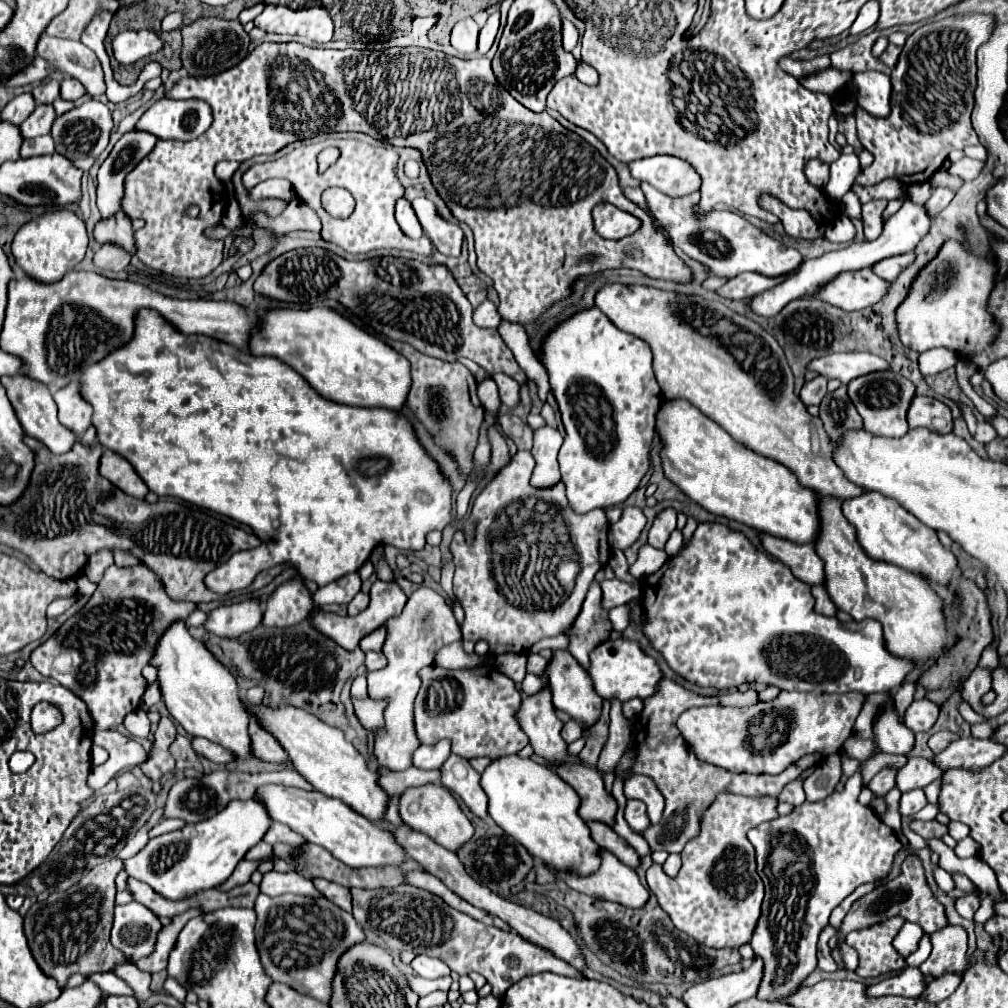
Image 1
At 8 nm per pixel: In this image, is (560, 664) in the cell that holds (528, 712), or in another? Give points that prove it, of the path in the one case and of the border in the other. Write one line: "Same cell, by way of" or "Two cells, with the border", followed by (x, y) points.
Two cells, with the border (546, 684), (548, 684), (551, 688), (553, 703), (556, 709)

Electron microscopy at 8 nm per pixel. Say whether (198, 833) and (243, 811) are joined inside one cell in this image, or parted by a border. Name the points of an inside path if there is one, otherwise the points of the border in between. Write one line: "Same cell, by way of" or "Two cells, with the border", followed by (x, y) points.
Same cell, by way of (221, 824)

